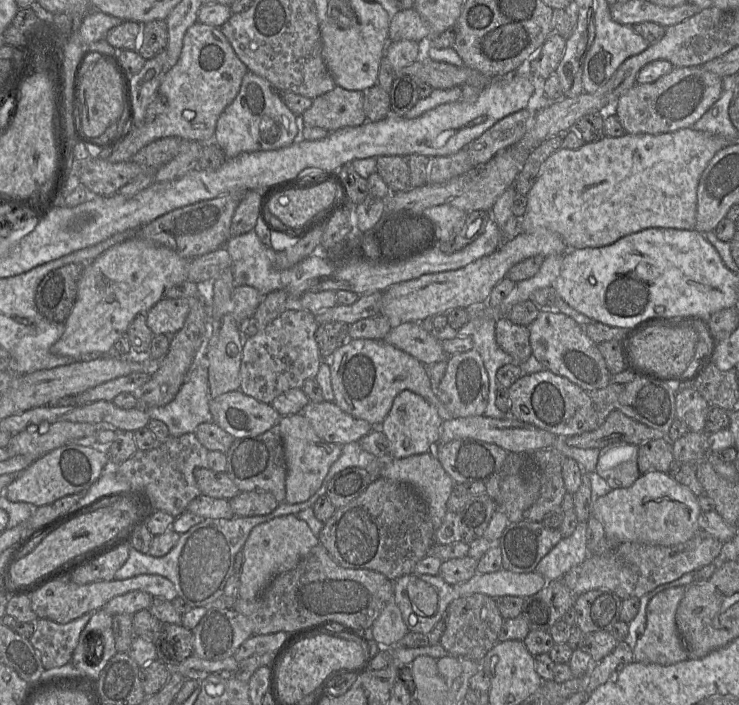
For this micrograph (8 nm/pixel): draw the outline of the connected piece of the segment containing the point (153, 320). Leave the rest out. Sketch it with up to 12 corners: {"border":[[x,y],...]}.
{"border":[[163,297],[147,311],[154,335],[183,327],[188,298]]}

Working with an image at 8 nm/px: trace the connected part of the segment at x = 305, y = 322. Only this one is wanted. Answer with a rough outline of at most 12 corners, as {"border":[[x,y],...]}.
{"border":[[315,314],[246,337],[240,390],[271,404],[316,377]]}

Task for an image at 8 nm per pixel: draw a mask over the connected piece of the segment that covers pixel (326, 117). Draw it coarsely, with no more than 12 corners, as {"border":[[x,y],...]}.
{"border":[[336,86],[313,99],[304,126],[328,132],[368,121],[364,92]]}

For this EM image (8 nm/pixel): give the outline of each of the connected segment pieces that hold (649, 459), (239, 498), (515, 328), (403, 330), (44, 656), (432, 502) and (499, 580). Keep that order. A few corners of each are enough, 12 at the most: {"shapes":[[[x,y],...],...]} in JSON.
{"shapes":[[[667,437],[638,447],[640,475],[669,473],[674,461]],[[240,492],[229,503],[235,517],[266,515],[279,506],[272,493]],[[502,317],[496,322],[499,347],[523,364],[532,355],[527,326]],[[417,322],[392,328],[383,340],[424,365],[451,356]],[[91,614],[36,620],[29,641],[45,670],[71,662]],[[434,450],[387,460],[380,477],[423,497],[435,534],[454,481]],[[536,571],[476,573],[454,585],[459,598],[527,598],[547,580]]]}

